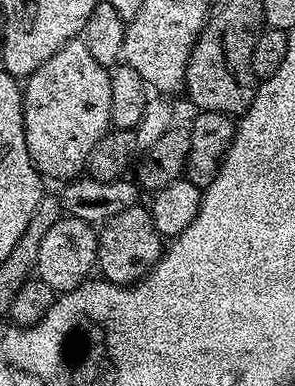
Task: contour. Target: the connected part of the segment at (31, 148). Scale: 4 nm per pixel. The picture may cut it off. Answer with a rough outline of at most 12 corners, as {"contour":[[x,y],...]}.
{"contour":[[64,43],[22,90],[26,148],[72,180],[112,126],[109,67]]}

